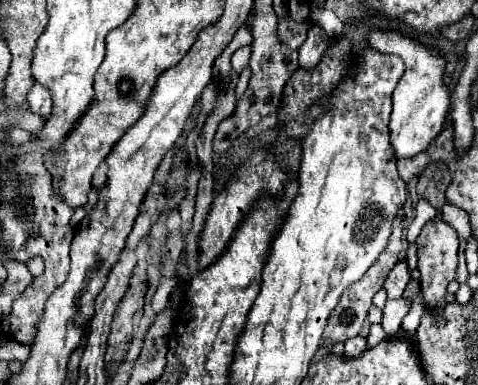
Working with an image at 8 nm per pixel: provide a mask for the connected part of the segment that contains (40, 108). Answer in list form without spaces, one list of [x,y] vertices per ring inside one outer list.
[[[33,85],[27,95],[27,103],[29,103],[31,113],[35,113],[39,117],[49,117],[53,103],[51,103],[51,95],[49,95],[49,91],[45,91],[45,87]]]

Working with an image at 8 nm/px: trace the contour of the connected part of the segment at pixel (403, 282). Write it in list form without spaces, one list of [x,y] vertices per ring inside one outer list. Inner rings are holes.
[[[401,261],[393,267],[393,271],[389,273],[389,277],[385,279],[385,291],[387,291],[387,299],[399,299],[405,291],[409,283],[409,271],[407,271],[407,263]]]

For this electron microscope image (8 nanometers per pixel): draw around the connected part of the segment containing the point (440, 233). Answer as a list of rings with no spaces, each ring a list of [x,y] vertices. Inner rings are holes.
[[[437,213],[435,219],[427,221],[419,239],[417,239],[417,249],[419,249],[419,273],[421,273],[421,289],[425,295],[425,303],[433,307],[437,313],[443,311],[445,305],[445,291],[447,285],[455,279],[455,269],[457,269],[457,251],[459,251],[459,239],[457,233],[453,231],[451,225],[447,225],[441,219],[441,213]]]

